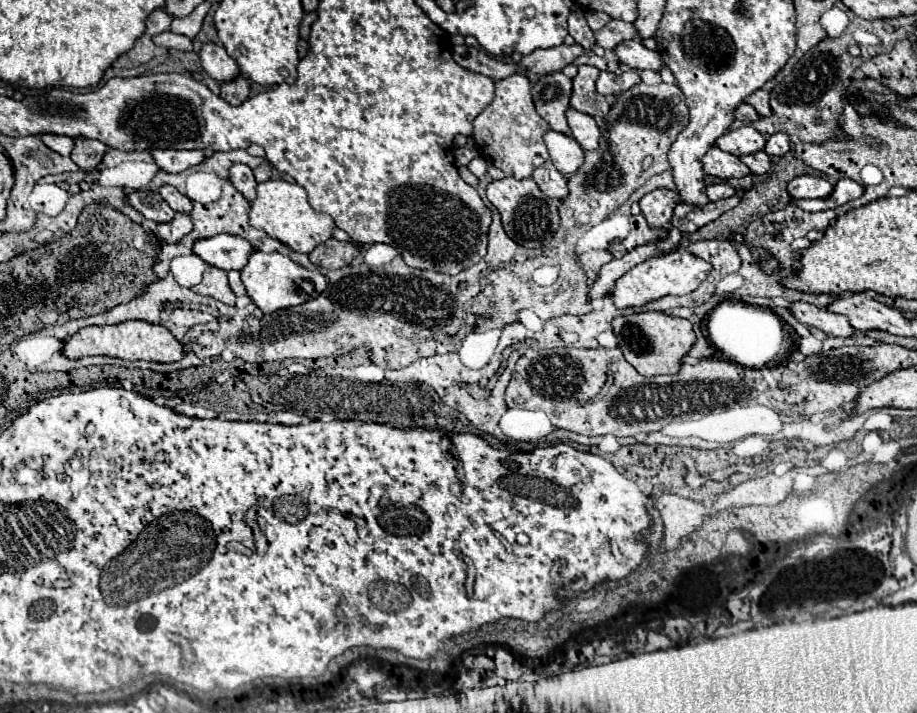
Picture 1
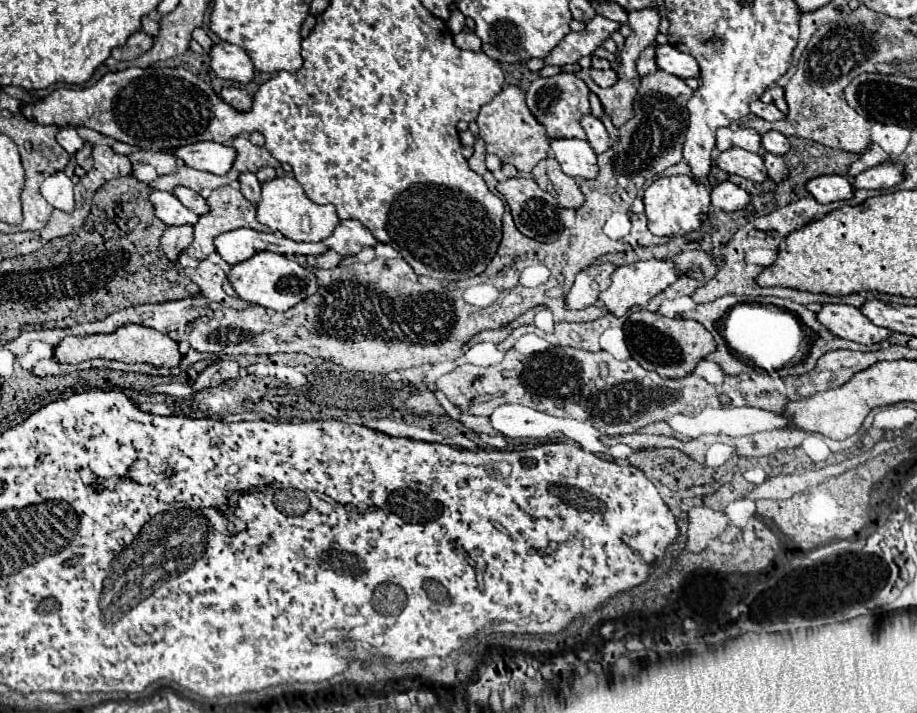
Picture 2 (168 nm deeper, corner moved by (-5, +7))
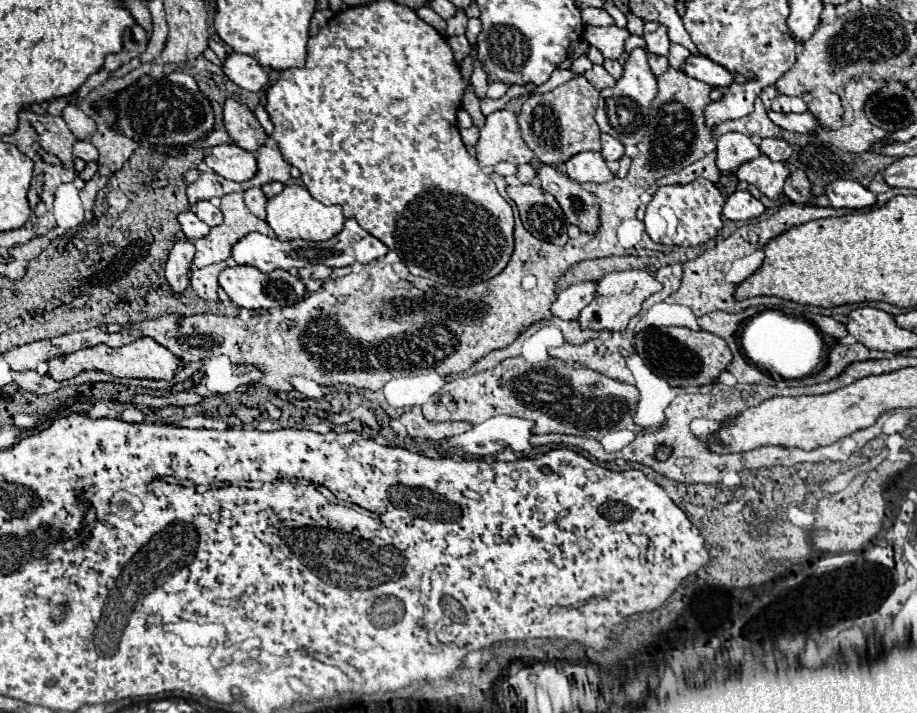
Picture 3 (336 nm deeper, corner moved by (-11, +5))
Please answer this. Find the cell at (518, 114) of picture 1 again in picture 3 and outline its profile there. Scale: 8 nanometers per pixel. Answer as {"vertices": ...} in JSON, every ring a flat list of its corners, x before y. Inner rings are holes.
{"vertices":[[497,110,487,116,485,126,477,142,477,160,485,166,495,166,499,162,531,164,535,160,533,150,521,138,521,128,517,114,511,110]]}

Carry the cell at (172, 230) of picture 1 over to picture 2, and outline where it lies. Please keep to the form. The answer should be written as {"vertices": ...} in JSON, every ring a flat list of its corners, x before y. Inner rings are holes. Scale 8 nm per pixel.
{"vertices":[[169,226,161,236,161,248,171,262,177,262,179,254,193,242,193,226]]}

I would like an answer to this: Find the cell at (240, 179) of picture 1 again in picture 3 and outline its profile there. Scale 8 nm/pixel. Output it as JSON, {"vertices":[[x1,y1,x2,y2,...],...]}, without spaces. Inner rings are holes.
{"vertices":[[249,188,245,192,245,204,247,204,247,208,255,216,259,216,259,218,265,218,265,202,267,202,267,198,265,198,265,194,263,194,261,188]]}

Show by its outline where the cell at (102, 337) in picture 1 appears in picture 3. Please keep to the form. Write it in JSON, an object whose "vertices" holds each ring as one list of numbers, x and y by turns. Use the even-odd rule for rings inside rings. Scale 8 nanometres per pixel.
{"vertices":[[143,336,139,340,133,340,121,348,111,348,105,344,97,344,91,348,83,348,65,356,57,356,53,360,49,360,49,374,55,380,67,380,73,378,75,374,83,372,83,370,105,370,111,372,115,376,127,376,127,378,153,378,153,380,171,380,179,368,181,360,165,346,161,346,159,342,155,342,149,336]]}

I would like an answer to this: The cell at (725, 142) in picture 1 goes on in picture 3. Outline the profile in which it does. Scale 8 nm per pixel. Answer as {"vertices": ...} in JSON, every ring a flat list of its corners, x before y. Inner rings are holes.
{"vertices":[[727,132,717,140,717,166,723,174,735,172,735,168,761,154,759,146,745,134]]}

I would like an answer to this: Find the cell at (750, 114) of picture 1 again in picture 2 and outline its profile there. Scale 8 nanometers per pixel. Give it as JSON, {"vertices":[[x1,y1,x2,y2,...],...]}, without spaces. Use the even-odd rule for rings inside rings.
{"vertices":[[755,100,755,102,751,104,751,112,757,114,759,118,767,120,767,122,775,122,775,120,783,120,783,118,785,118,785,114,783,114,775,104,765,104,765,102,761,102,761,100]]}

